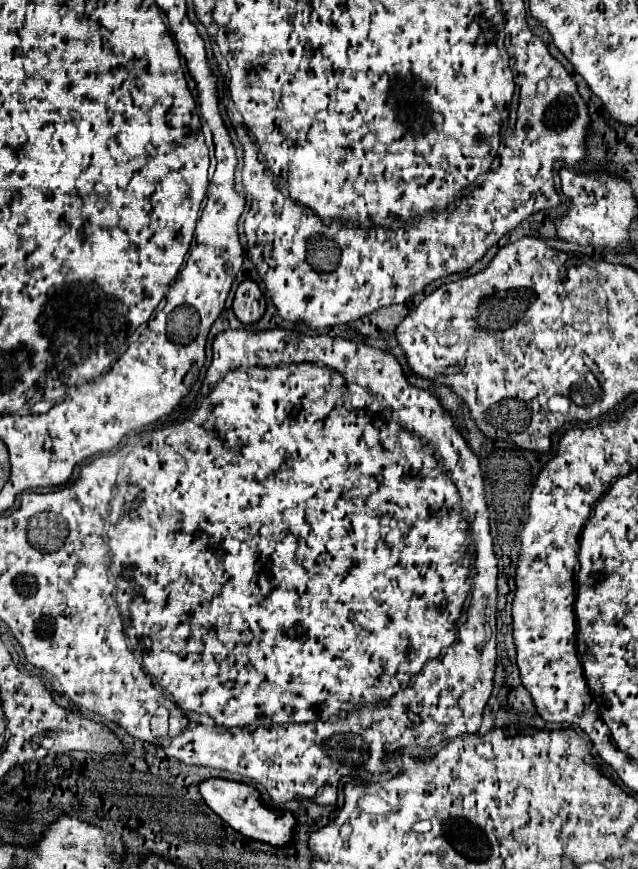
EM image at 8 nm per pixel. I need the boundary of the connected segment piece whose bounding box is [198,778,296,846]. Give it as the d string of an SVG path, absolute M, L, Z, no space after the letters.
M208 778L202 780L198 784L198 792L204 798L204 802L228 824L232 826L236 832L244 834L246 838L254 838L254 840L262 840L266 844L272 846L286 846L292 836L294 836L294 826L296 826L296 818L290 812L284 810L274 810L270 808L266 802L262 802L260 794L256 788L244 784L244 782L232 782L232 780L224 780L224 778Z

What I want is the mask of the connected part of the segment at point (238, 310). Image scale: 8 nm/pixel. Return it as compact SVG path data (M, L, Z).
M246 278L238 290L236 290L236 296L234 296L234 314L236 318L242 322L242 324L256 324L262 316L264 316L264 294L260 292L258 284L252 282L250 278Z

